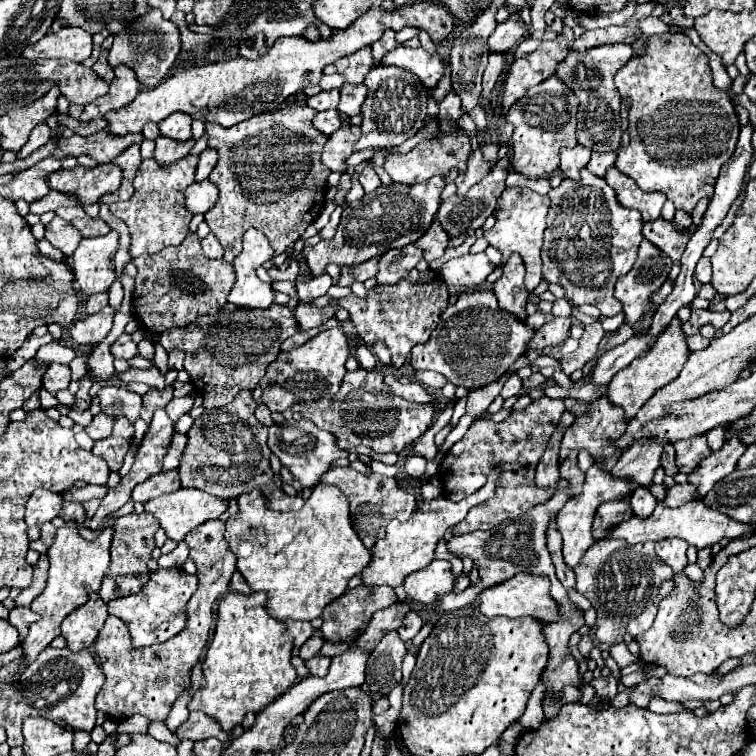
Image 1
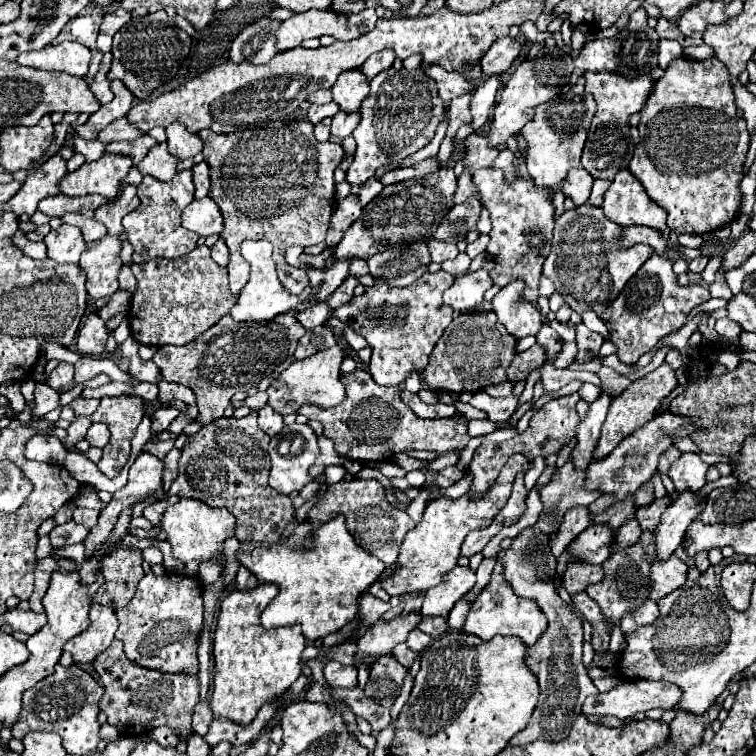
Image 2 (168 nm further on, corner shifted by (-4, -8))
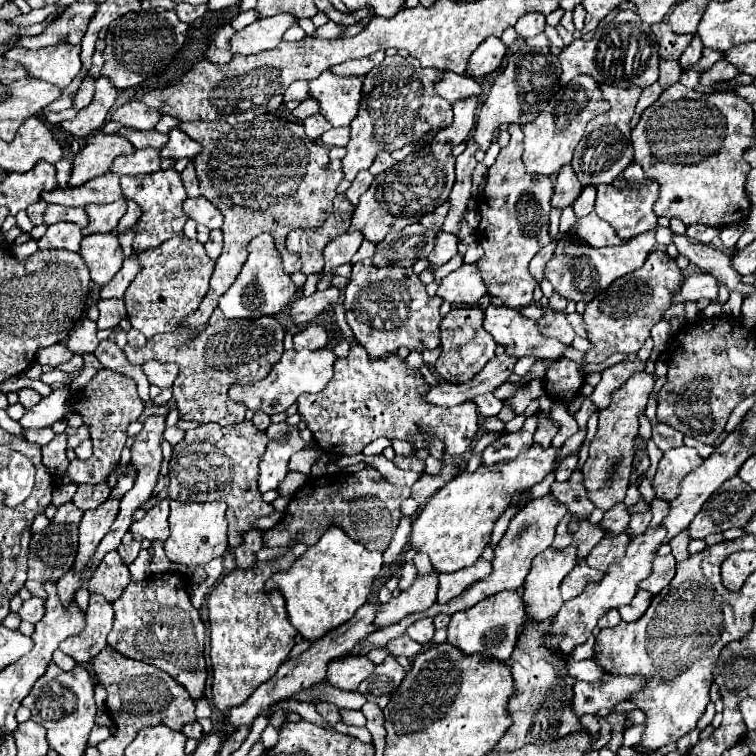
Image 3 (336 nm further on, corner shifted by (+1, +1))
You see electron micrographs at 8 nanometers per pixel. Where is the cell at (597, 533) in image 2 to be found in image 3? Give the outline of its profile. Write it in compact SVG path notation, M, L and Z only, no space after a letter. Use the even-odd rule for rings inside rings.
M571 543L569 547L565 549L555 549L555 547L549 547L545 549L543 553L539 553L535 559L533 559L533 565L531 565L531 571L525 579L525 593L523 593L523 599L525 599L525 609L527 609L527 617L531 621L543 621L543 619L549 619L549 617L555 617L555 613L559 611L559 607L563 605L563 599L561 599L561 591L559 591L559 583L563 581L563 577L577 565L577 559L579 559L579 551L577 551L577 545Z

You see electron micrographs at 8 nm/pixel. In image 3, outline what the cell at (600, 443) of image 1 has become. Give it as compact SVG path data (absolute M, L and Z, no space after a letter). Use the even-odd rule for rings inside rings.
M547 493L547 495L539 497L539 499L531 499L531 501L511 519L507 533L503 535L503 539L501 539L499 545L495 547L495 559L491 561L493 571L489 573L489 577L471 583L461 595L453 597L453 599L447 601L445 605L435 603L431 609L427 609L427 611L423 611L423 613L411 613L411 617L407 617L407 621L399 621L399 625L391 625L391 629L383 629L383 631L377 629L377 631L373 631L373 633L361 643L361 647L355 647L355 649L349 651L349 653L353 653L353 655L365 655L365 653L371 651L371 649L383 647L389 639L401 637L401 635L405 633L405 629L407 629L411 623L415 623L417 619L435 617L435 615L439 615L439 613L453 615L455 611L467 609L467 607L475 605L477 601L481 601L481 599L485 599L485 597L489 597L489 595L495 595L495 593L499 593L499 591L503 591L503 589L519 589L519 587L525 583L525 577L527 577L529 567L531 567L531 561L533 561L541 551L545 551L545 549L551 545L551 541L553 541L553 537L555 537L555 527L557 527L557 523L561 521L561 517L563 517L565 513L567 513L567 507L565 507L563 503L559 503L551 493Z

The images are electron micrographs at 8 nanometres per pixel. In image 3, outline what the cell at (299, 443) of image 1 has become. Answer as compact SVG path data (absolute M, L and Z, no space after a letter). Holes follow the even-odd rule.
M285 421L271 423L267 427L267 449L259 463L259 489L261 493L269 489L277 489L279 483L289 473L289 459L293 453L301 451L307 443L299 435L297 425L289 425Z

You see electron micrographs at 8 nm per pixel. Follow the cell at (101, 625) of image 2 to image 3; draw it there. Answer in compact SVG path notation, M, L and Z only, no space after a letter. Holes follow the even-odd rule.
M91 595L85 617L87 617L85 629L59 645L59 649L73 657L77 663L93 659L107 645L107 633L113 627L113 607L103 597Z

